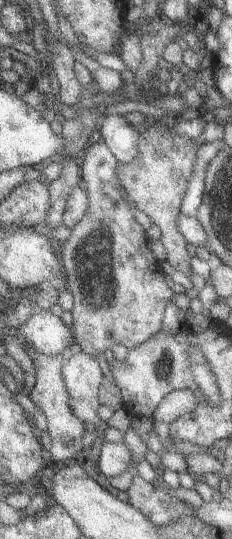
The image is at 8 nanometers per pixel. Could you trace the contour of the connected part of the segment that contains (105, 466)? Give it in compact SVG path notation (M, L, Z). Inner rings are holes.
M104 441L96 472L103 478L126 474L132 462L132 452L126 442Z

